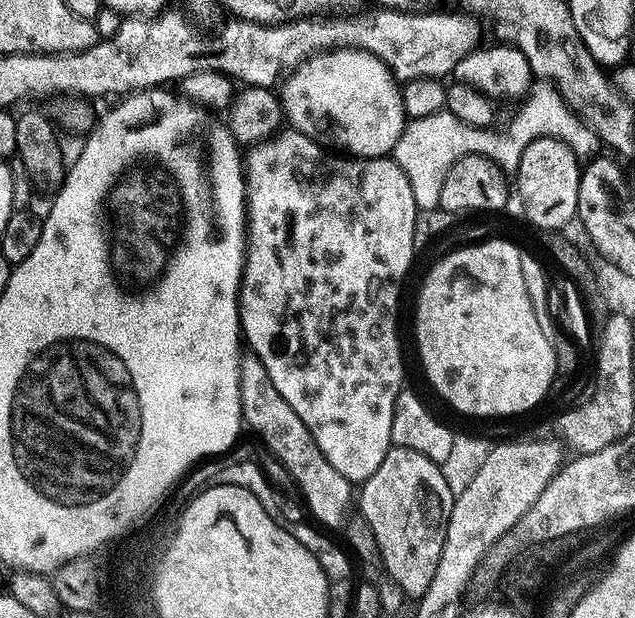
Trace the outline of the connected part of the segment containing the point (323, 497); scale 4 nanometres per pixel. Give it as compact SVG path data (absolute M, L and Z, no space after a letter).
M251 354L240 357L240 414L243 423L247 427L249 424L260 435L261 442L276 455L277 462L292 475L293 482L300 487L300 492L312 511L311 519L325 529L339 529L345 523L346 513L349 511L348 499L351 496L353 499L354 496L353 485L345 476L338 474L338 470L334 470L330 462L326 462L322 450L318 450L318 442L314 442L302 418L298 418L298 414L290 410L290 402L286 402L286 398L282 398L282 394L274 390L274 382L270 382L266 366L262 366L258 357Z

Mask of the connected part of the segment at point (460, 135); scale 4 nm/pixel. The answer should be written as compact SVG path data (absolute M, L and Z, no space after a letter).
M537 79L523 104L524 109L513 118L508 132L503 132L500 128L483 128L480 124L471 124L470 121L455 116L451 110L426 114L417 120L409 119L390 156L400 167L402 174L406 174L406 182L410 182L417 209L432 210L440 207L442 182L446 182L450 166L454 166L454 162L458 162L458 158L463 156L485 156L499 165L505 174L514 174L522 162L526 146L543 136L553 136L555 140L566 142L566 146L570 146L570 150L578 158L588 158L601 151L602 145L596 137L596 131L584 123L564 101L564 95L551 80Z

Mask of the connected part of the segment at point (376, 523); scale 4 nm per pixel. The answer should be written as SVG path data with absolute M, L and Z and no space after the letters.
M391 447L388 449L386 458L382 458L382 466L378 466L378 470L374 470L374 474L370 474L370 478L363 481L361 490L358 492L358 500L360 496L360 506L358 512L368 520L370 529L374 532L374 538L377 539L378 550L380 551L381 562L384 563L384 571L387 579L392 581L397 587L400 588L405 597L421 598L426 594L426 590L430 587L430 582L434 579L434 572L438 567L439 559L442 558L443 542L446 538L447 520L450 518L451 508L453 503L453 495L450 488L446 484L443 477L443 470L441 465L434 463L430 458L426 458L426 454L418 454L418 450L410 450L409 448Z

